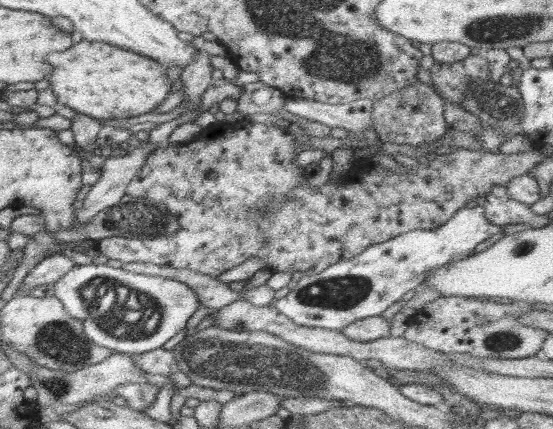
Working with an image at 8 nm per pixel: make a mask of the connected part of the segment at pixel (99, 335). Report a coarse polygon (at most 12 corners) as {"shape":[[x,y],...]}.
{"shape":[[107,264],[53,284],[86,337],[161,348],[200,306],[178,281]]}

